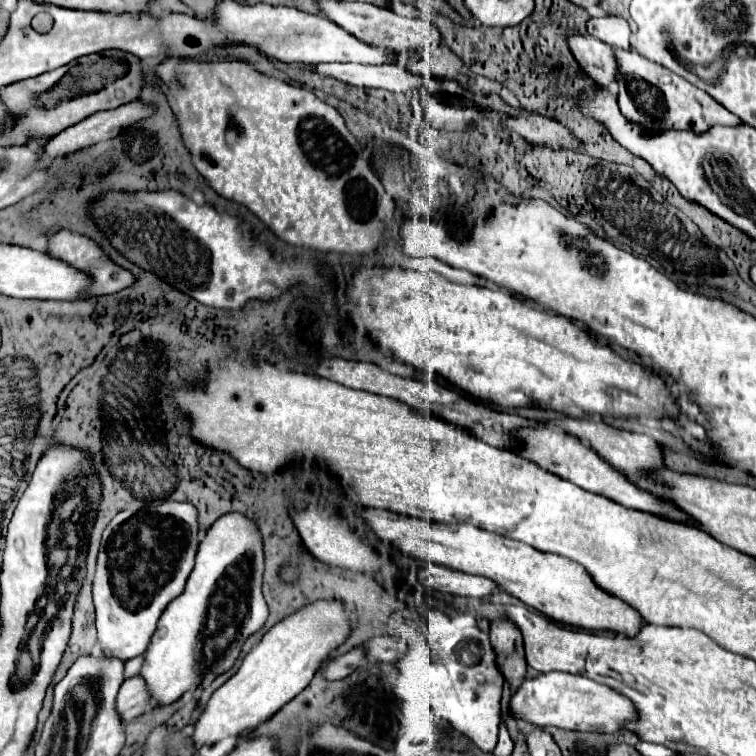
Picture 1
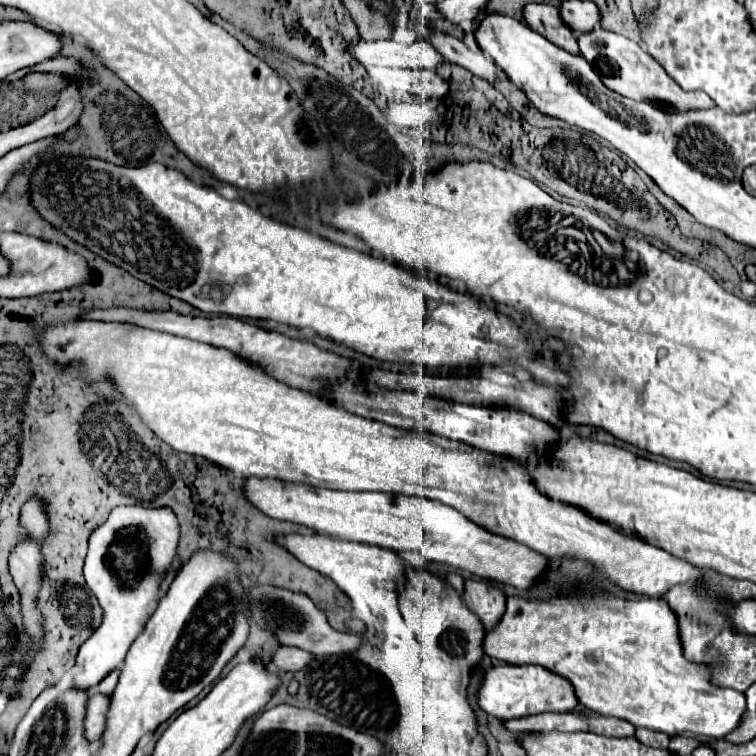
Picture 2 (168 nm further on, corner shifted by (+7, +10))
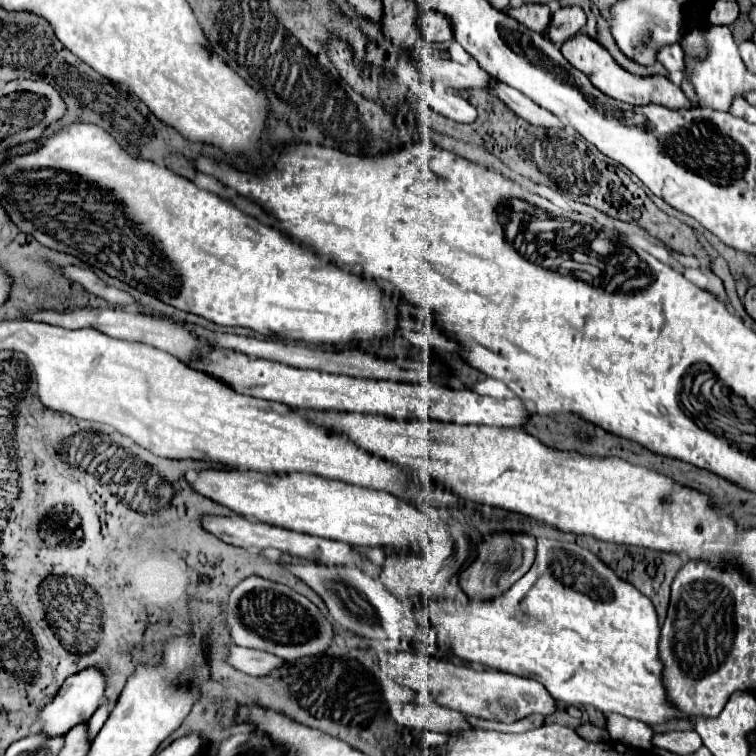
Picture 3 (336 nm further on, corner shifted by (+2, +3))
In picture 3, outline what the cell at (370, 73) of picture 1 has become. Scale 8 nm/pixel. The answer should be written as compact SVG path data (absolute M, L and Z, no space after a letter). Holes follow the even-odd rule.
M431 91L427 95L421 97L433 111L437 111L439 115L457 121L457 123L473 123L477 121L477 109L465 101L459 95L453 93L445 93L445 91Z

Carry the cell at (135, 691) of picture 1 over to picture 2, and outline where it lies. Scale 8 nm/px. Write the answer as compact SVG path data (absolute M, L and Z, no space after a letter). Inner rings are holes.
M94 694L90 696L88 700L88 706L86 706L86 738L90 742L98 740L102 734L104 734L104 726L106 726L106 714L110 710L110 698L112 696L106 696L106 694Z

